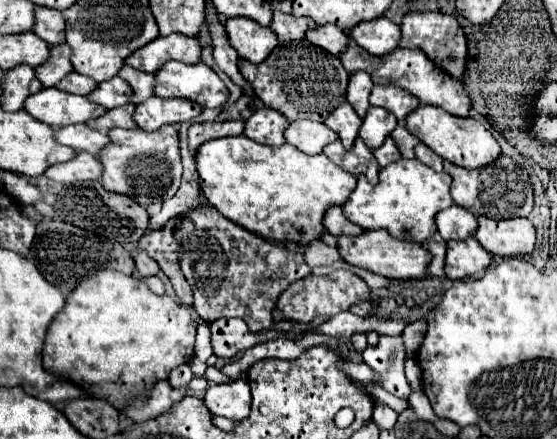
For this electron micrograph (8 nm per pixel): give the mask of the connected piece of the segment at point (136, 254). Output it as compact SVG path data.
M136 245L132 247L130 255L132 255L132 259L136 263L136 269L140 271L140 275L156 275L156 271L160 269L158 263L152 261L152 257L148 257L148 253L144 253L144 249L140 249Z

